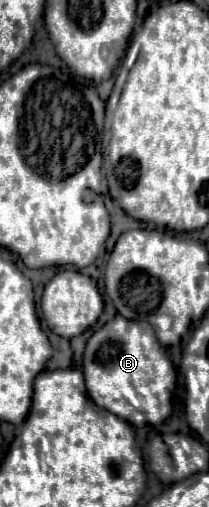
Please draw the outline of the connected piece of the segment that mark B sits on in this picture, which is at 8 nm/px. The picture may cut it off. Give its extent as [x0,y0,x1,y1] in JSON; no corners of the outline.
[82,315,176,427]

